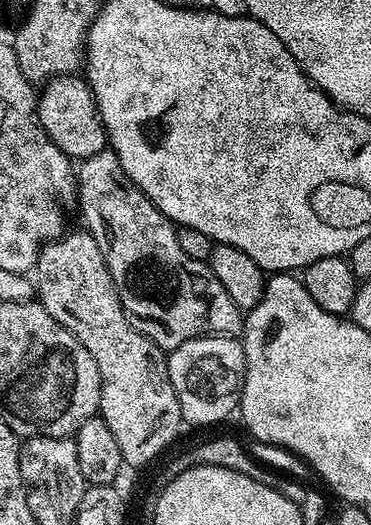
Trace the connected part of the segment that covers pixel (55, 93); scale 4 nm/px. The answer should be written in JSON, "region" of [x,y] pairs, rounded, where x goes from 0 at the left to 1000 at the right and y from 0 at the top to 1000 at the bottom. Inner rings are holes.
{"region":[[[216,143],[148,147],[105,179],[97,215],[108,223],[124,257],[189,303],[224,303],[264,295],[291,276],[291,251],[270,223],[248,164]]]}

